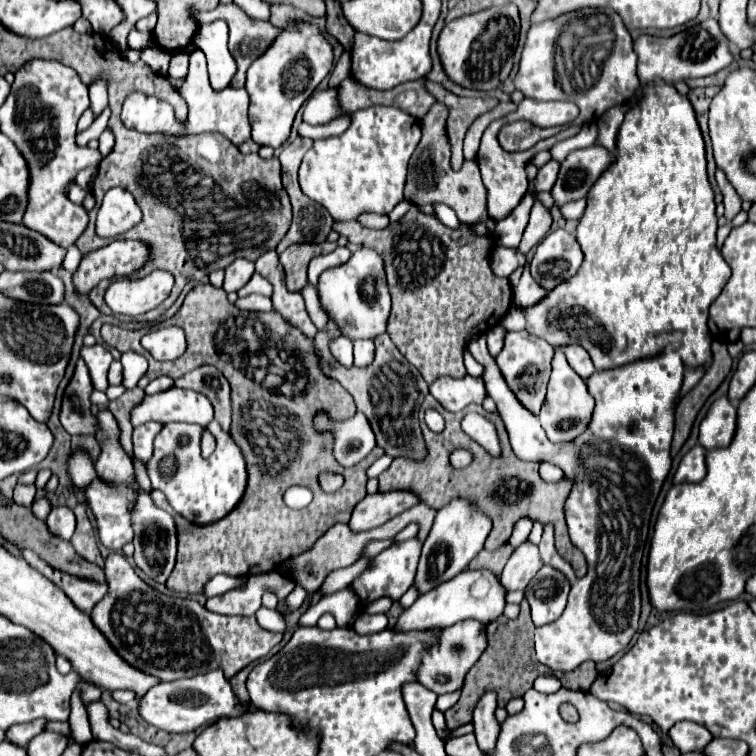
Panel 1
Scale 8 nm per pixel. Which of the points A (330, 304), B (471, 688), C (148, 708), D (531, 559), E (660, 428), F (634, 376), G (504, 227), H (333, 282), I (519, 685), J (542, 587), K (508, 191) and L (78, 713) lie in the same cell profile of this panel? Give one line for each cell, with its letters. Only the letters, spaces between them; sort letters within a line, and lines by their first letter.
A H
B I
C
D
E F
G
J
K
L

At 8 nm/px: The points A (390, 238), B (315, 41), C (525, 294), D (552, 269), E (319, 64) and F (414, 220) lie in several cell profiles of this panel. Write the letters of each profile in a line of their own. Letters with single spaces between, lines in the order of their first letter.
A F
B E
C
D

